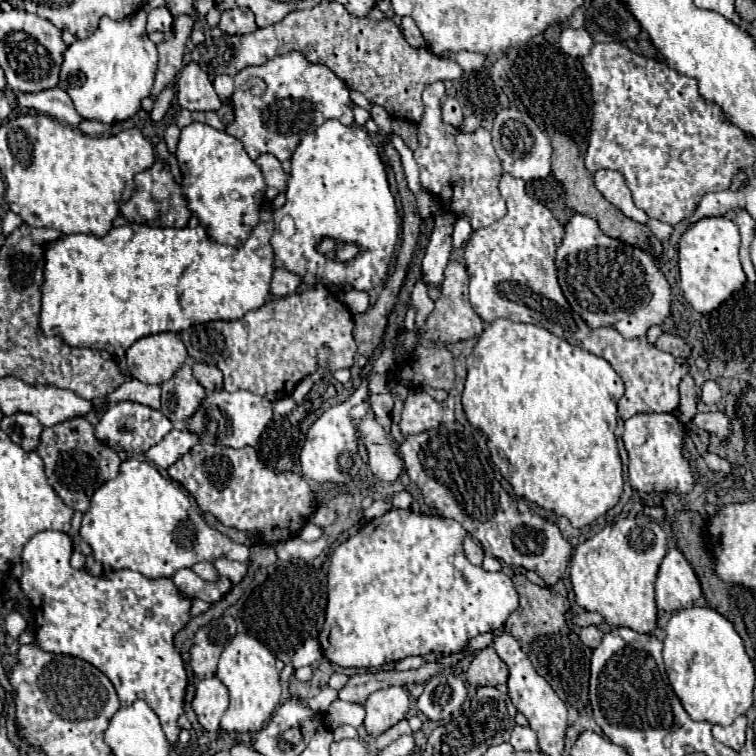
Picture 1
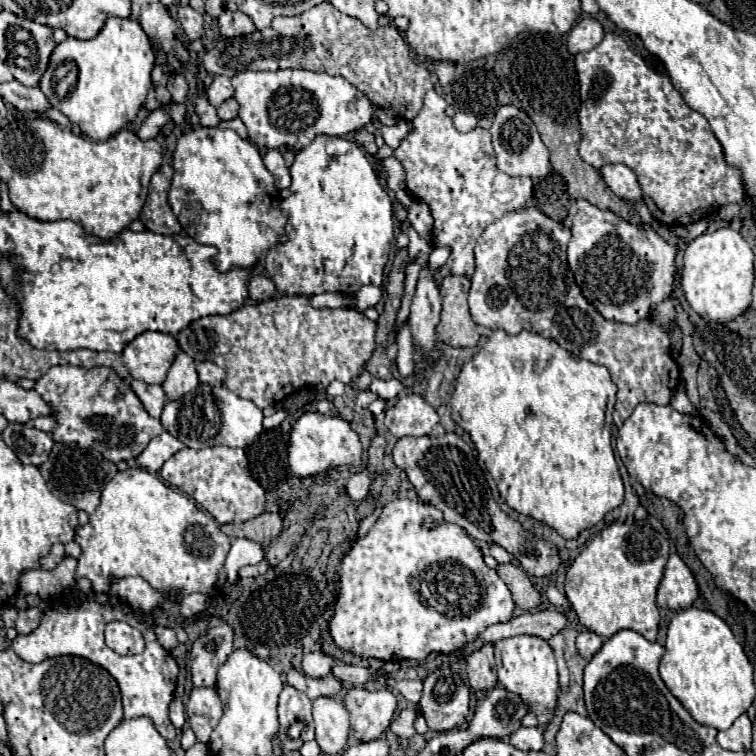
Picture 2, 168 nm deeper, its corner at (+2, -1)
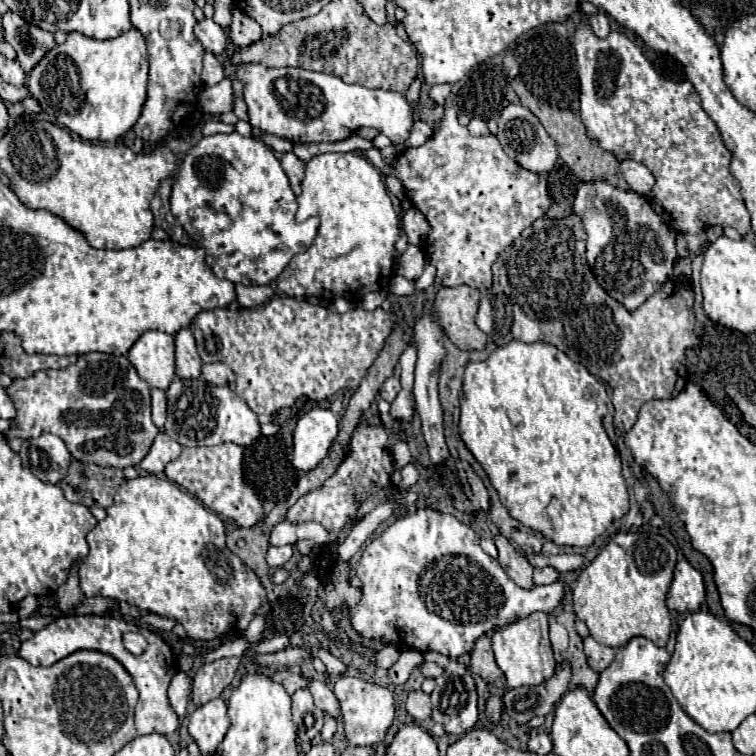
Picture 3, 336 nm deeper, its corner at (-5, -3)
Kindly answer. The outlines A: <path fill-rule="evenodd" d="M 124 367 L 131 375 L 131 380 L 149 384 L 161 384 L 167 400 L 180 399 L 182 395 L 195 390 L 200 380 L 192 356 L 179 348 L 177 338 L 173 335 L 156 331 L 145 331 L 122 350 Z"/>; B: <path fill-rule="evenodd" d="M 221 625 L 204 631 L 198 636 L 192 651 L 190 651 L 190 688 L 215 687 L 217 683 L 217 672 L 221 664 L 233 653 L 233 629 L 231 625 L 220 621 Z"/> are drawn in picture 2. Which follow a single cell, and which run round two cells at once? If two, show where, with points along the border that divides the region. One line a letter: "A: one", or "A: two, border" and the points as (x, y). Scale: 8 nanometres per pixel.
A: two, border (179, 348), (173, 361), (167, 368), (166, 376), (161, 384)
B: one

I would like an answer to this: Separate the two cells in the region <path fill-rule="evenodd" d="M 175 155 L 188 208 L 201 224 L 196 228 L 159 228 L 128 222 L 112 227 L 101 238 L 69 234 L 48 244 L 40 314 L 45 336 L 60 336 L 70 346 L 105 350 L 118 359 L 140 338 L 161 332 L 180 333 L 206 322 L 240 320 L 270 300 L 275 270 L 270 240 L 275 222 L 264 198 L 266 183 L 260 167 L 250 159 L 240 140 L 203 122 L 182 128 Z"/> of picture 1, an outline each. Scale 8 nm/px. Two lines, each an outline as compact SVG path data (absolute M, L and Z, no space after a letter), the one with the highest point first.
M192 122L182 128L175 155L182 173L183 194L193 215L207 228L212 240L242 246L258 224L260 212L269 206L264 198L266 183L260 167L250 159L242 142L223 129Z
M264 207L259 214L258 224L250 231L246 242L240 247L227 246L212 240L207 232L207 228L198 225L196 228L159 228L147 226L147 223L136 224L128 222L123 226L112 227L105 236L98 238L89 234L69 234L65 238L56 240L46 246L44 282L42 283L42 303L40 314L40 328L45 336L60 336L66 344L76 347L86 347L98 350L105 350L115 359L125 356L126 351L134 342L152 334L161 332L180 333L197 324L205 324L213 321L235 321L240 320L248 312L256 311L262 308L271 295L271 278L274 274L274 249L270 240L275 232L275 222L272 215L272 209Z

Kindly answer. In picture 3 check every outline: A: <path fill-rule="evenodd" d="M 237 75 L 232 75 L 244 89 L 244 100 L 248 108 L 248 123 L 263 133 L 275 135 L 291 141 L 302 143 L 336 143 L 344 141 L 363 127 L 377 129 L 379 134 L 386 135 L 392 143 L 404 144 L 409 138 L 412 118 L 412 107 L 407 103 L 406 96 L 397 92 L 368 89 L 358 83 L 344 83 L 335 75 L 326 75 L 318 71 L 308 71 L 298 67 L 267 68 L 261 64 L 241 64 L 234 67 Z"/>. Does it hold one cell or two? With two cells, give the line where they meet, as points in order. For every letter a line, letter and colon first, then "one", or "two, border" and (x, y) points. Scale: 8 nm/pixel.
A: one

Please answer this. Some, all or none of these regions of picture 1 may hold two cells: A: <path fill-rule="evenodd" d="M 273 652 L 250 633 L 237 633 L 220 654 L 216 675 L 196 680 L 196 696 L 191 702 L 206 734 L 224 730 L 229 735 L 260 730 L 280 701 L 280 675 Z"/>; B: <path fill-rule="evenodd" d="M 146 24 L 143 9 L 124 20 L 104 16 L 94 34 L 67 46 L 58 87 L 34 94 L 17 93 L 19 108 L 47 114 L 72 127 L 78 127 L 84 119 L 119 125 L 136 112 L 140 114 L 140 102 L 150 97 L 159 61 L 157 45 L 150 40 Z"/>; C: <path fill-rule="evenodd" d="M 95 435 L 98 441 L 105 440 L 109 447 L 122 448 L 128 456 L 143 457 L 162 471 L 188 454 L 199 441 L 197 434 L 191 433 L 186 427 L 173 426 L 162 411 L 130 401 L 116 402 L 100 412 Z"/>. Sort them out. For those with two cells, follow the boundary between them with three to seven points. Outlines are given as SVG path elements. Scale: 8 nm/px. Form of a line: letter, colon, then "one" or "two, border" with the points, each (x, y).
A: two, border (215, 676), (228, 691), (228, 704), (221, 716), (220, 728)
B: two, border (58, 87), (65, 91), (75, 109), (84, 118)
C: two, border (174, 426), (158, 441), (143, 457)

